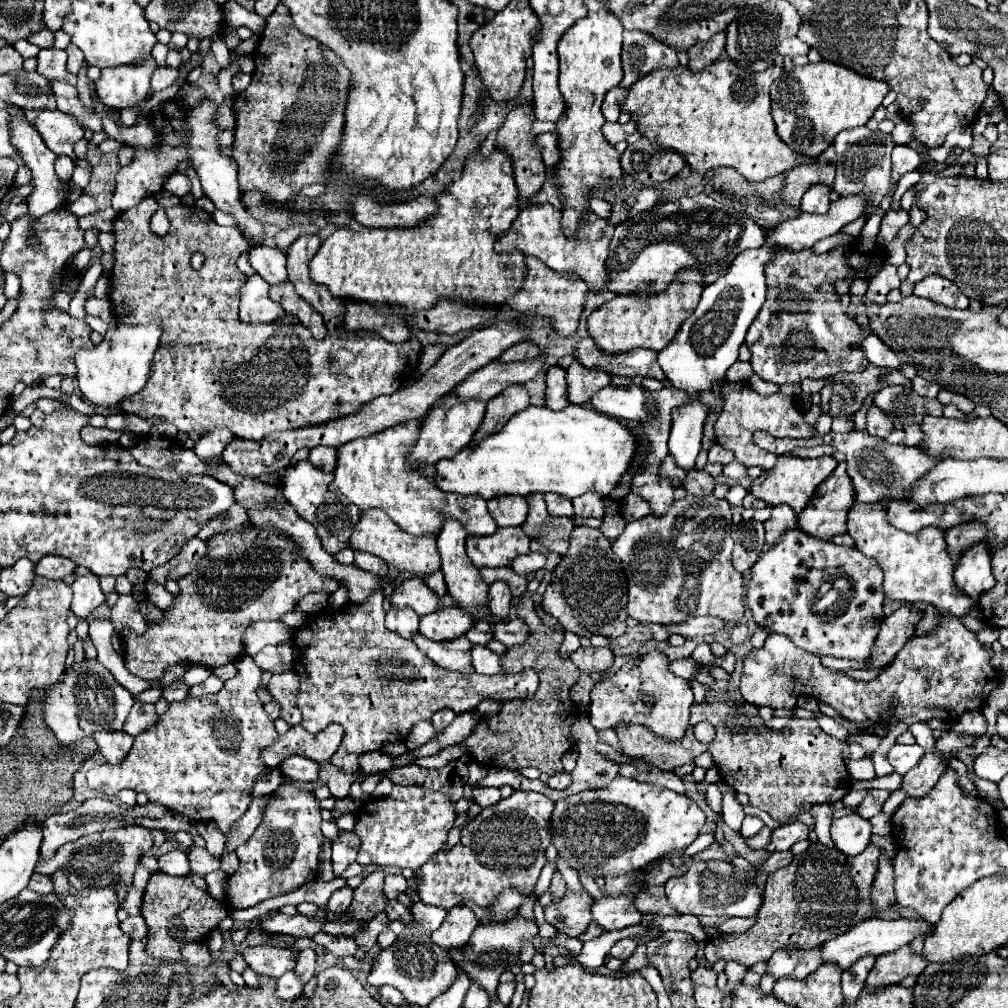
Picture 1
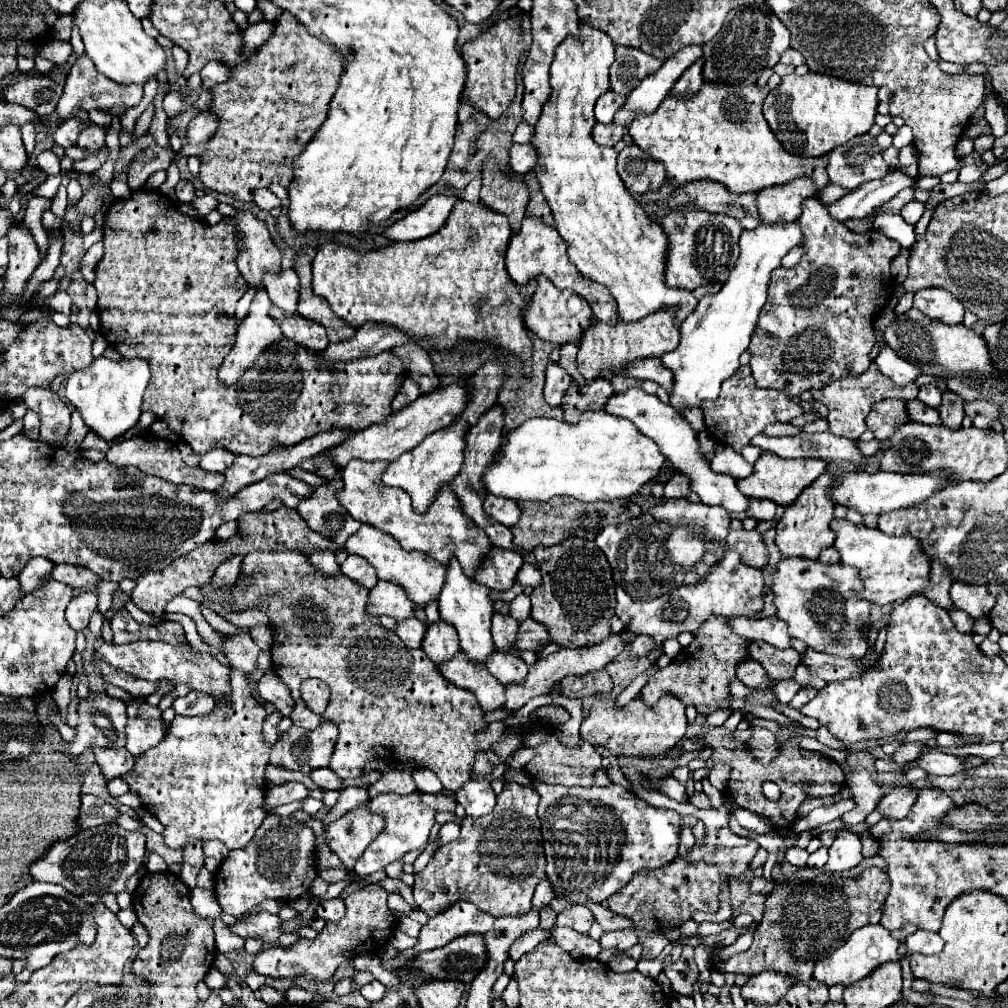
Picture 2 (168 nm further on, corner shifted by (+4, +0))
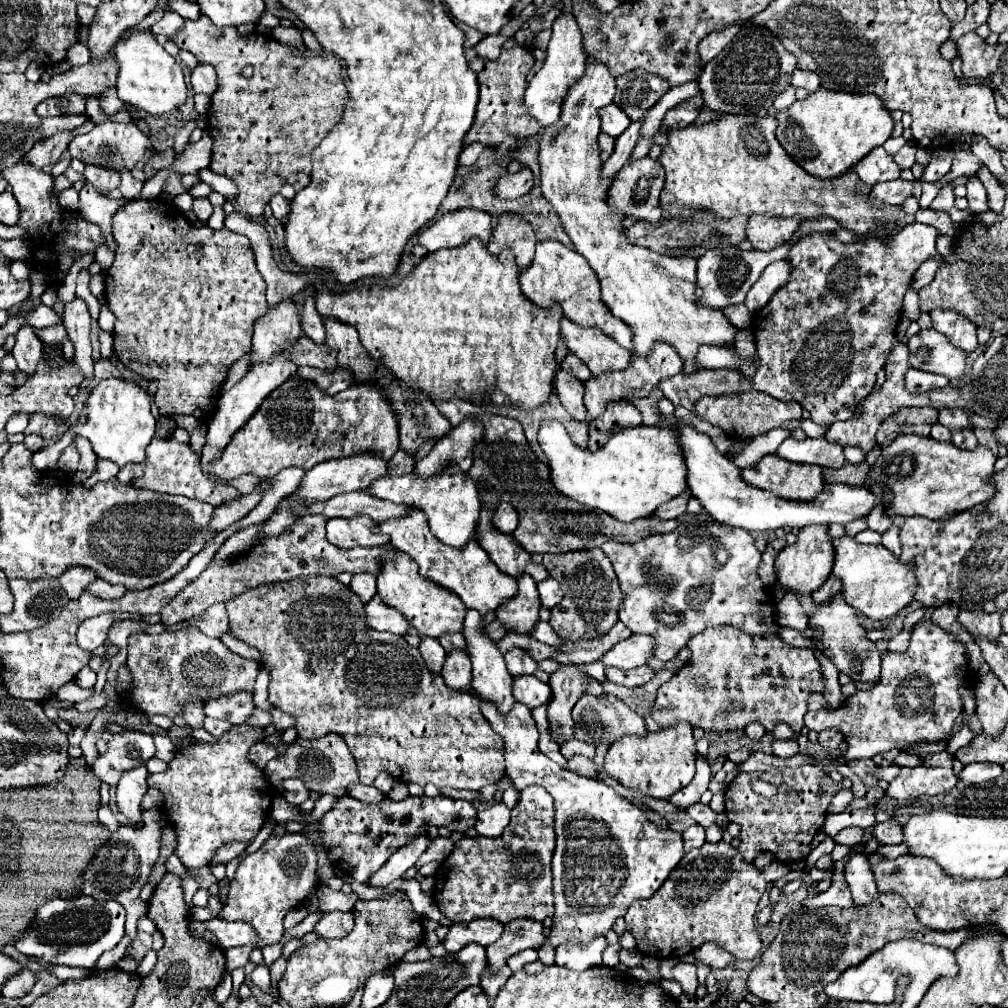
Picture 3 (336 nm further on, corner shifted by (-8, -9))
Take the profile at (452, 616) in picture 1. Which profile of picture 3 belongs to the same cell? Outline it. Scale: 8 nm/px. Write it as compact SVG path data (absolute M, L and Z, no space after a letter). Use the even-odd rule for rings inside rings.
M464 650L448 652L440 676L444 678L444 682L450 688L468 690L470 688L470 680L472 680L472 664L470 664L468 654Z

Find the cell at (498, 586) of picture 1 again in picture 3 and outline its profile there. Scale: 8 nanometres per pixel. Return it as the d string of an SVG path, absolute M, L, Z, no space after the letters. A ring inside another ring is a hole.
M512 648L504 654L508 672L512 676L520 676L520 674L534 674L536 670L536 660L522 648Z

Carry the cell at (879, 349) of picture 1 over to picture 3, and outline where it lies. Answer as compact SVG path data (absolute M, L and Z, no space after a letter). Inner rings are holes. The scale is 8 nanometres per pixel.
M908 368L906 376L904 376L904 386L908 388L908 392L912 394L920 394L920 392L928 392L934 388L944 388L948 386L950 380L940 376L940 374L930 374L930 372L920 372L916 368Z

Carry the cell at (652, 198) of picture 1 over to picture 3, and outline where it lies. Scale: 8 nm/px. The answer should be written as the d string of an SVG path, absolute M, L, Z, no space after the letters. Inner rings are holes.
M556 240L536 242L536 256L532 264L520 272L520 288L524 296L528 296L528 300L532 300L536 306L548 308L552 302L558 302L564 310L564 316L570 316L572 322L582 326L598 326L620 346L632 350L632 330L622 320L614 318L612 312L608 312L608 306L600 300L596 272L592 272L584 256L580 256L574 248L568 248Z

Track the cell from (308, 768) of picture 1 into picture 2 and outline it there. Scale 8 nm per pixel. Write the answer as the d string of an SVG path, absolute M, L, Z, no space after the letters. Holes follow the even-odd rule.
M314 769L310 773L312 781L322 787L322 789L332 789L332 791L340 791L344 789L344 781L332 771L332 769Z

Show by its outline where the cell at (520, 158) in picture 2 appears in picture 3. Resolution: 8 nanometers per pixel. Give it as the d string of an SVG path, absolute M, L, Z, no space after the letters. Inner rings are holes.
M520 168L518 172L514 172L514 174L504 174L500 180L498 180L498 184L496 184L496 194L498 196L502 196L502 198L508 198L508 200L512 200L512 198L520 198L520 196L524 196L530 188L532 188L532 170L530 168Z

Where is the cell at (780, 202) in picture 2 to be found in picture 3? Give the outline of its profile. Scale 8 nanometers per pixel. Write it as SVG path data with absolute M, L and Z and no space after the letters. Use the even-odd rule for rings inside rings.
M754 214L748 220L748 240L756 250L772 250L776 246L782 246L786 240L792 238L792 234L800 228L804 218L800 216L768 216L768 214Z

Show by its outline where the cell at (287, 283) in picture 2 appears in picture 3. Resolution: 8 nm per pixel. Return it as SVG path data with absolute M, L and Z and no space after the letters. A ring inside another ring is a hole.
M308 296L304 306L302 306L302 330L308 338L316 340L316 342L324 342L324 324L322 324L322 316L316 312L314 308L314 298Z

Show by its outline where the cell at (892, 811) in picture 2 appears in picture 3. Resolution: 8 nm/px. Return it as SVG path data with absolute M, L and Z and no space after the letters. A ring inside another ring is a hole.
M886 820L874 826L874 838L878 838L880 844L900 844L904 842L902 824L896 824L896 820Z

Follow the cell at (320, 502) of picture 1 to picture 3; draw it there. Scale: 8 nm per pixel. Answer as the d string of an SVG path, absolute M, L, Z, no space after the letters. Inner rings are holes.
M360 514L354 518L330 518L326 522L326 536L340 548L382 546L389 542L386 535L374 533L372 518Z

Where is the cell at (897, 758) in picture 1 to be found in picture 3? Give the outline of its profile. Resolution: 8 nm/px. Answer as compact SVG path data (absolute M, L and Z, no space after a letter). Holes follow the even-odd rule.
M988 762L968 764L960 772L960 780L968 782L968 784L984 784L988 780L998 778L1002 772L1004 772L1004 768L1000 764L988 764Z

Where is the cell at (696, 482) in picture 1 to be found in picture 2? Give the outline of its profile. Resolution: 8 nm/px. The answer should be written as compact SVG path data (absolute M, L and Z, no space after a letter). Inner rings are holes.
M674 473L670 477L670 481L664 485L664 497L666 499L680 499L680 497L686 497L688 493L690 493L690 481L684 475Z

